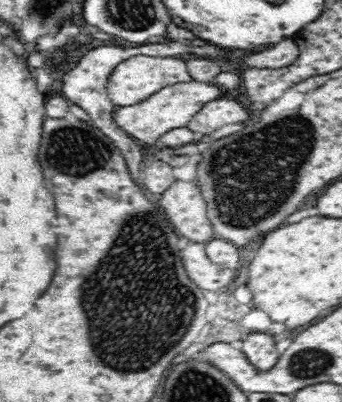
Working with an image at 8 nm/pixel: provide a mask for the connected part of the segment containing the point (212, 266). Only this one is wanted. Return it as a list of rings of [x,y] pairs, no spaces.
[[[189,241],[187,248],[181,250],[185,270],[189,278],[202,289],[217,290],[221,286],[227,286],[233,282],[233,270],[219,268],[219,264],[211,262],[205,250],[205,242]]]

